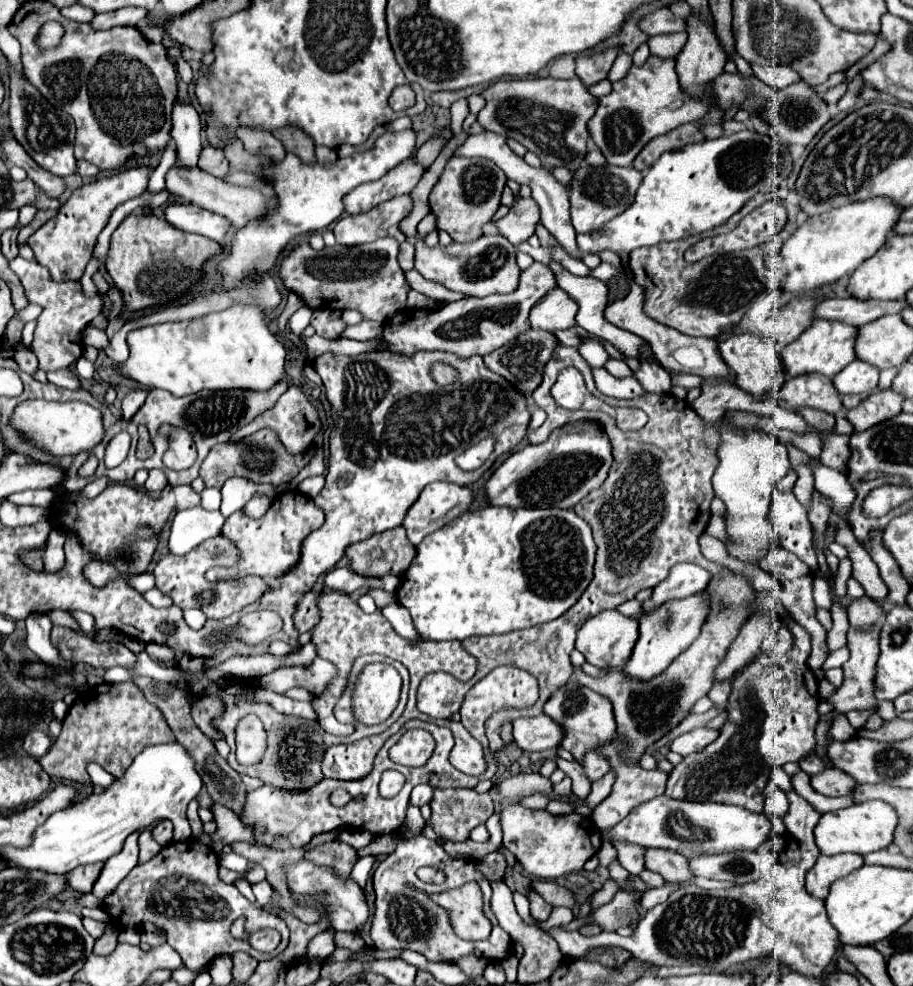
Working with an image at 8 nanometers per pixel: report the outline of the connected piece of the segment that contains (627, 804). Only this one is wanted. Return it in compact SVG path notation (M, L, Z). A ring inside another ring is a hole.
M615 738L613 744L607 744L607 746L597 748L597 752L599 752L599 750L601 750L605 756L609 756L611 768L615 768L615 772L617 772L617 780L615 780L615 784L613 784L611 794L595 808L595 812L593 812L593 816L591 816L591 820L597 824L597 828L599 828L599 830L605 830L605 828L613 828L615 824L619 824L619 822L621 822L633 808L637 808L639 804L645 804L647 800L653 800L653 798L657 798L657 796L661 796L663 790L665 790L667 774L661 772L661 770L649 770L649 772L647 772L647 770L639 768L639 764L633 764L633 766L621 764L621 758L619 758L619 754L617 754L617 750L619 750L619 738Z

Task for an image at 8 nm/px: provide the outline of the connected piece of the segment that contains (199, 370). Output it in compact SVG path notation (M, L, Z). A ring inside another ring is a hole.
M233 306L229 310L211 312L201 318L187 322L167 322L131 331L127 336L130 355L123 364L121 372L151 388L169 390L173 396L195 394L203 388L207 390L255 390L265 392L285 378L285 348L269 332L263 312L257 306Z

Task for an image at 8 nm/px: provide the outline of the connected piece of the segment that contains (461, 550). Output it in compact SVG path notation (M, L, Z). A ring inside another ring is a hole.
M487 506L475 512L465 512L463 516L455 518L453 522L445 524L441 530L425 536L425 540L417 546L417 556L409 568L409 572L403 576L401 588L397 590L397 600L411 612L413 624L423 640L465 640L469 636L489 636L489 634L505 634L513 630L525 630L533 628L545 622L551 622L559 616L563 616L585 592L585 588L593 580L593 566L595 566L595 552L597 546L591 536L589 524L579 518L573 510L561 510L561 508L497 508Z

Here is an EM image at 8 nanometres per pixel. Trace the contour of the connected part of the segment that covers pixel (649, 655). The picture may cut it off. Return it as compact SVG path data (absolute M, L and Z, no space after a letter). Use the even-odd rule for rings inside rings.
M693 594L689 598L681 600L669 600L661 604L659 608L647 612L639 620L639 640L635 644L633 656L629 658L629 664L623 668L629 676L639 680L649 680L655 674L663 672L671 660L675 660L685 648L693 644L693 640L699 636L699 630L707 618L709 608L705 608L705 598L701 594Z

